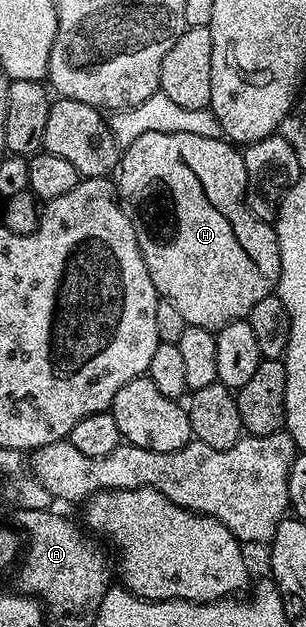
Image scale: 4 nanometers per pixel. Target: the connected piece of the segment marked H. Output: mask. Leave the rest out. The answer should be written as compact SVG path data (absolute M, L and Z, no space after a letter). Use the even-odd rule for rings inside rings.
M143 133L120 152L119 166L115 172L117 203L123 209L127 221L131 221L131 229L135 229L135 241L139 241L139 253L147 265L147 273L155 285L158 296L164 302L175 305L175 309L188 326L202 327L216 333L229 323L246 318L251 313L251 309L255 309L257 302L276 292L277 283L281 280L281 250L277 232L273 223L265 223L257 219L245 206L246 185L247 169L244 154L224 138L212 139L195 133Z

